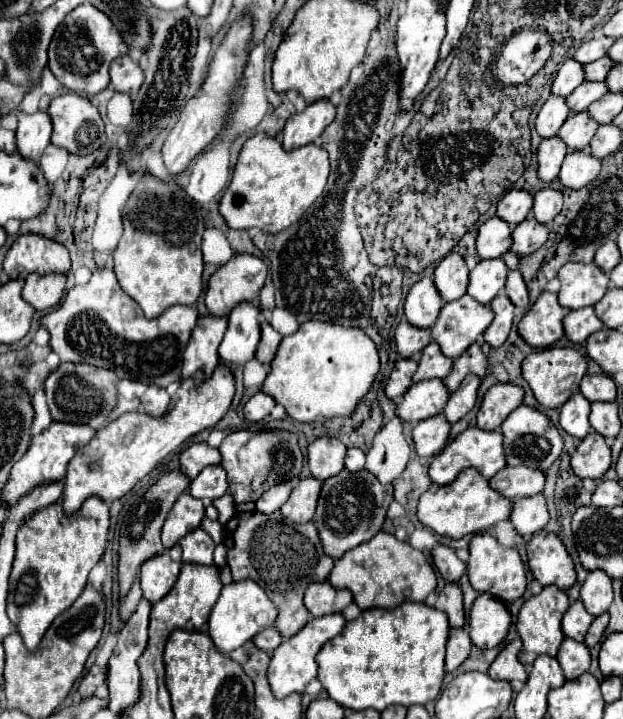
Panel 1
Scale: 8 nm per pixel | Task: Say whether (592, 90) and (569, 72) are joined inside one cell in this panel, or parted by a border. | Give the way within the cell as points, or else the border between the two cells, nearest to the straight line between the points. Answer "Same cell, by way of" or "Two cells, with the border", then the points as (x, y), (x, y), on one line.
Two cells, with the border (566, 98), (585, 80)

